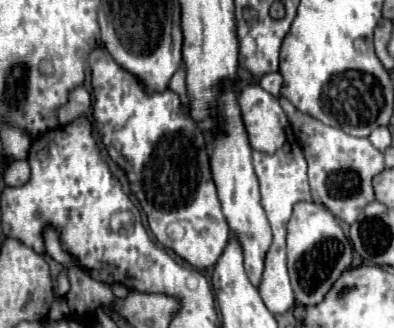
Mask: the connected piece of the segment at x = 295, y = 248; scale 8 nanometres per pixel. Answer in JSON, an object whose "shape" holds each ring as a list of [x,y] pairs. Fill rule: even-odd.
{"shape":[[[298,202],[288,222],[288,272],[296,294],[302,304],[318,304],[328,294],[332,284],[340,278],[352,262],[352,244],[344,236],[338,220],[316,202]]]}

